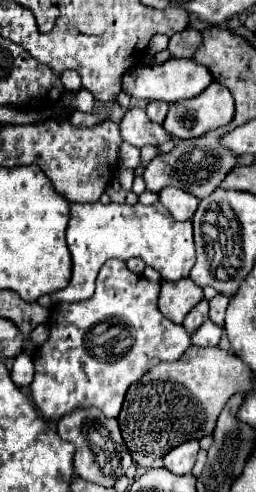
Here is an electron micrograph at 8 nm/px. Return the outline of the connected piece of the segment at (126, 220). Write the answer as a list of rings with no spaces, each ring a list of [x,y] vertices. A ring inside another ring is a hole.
[[[100,201],[72,203],[66,239],[72,255],[72,277],[64,289],[54,291],[50,295],[52,305],[78,303],[92,297],[94,279],[100,267],[112,257],[122,261],[140,257],[146,265],[162,273],[164,281],[178,281],[188,277],[196,259],[194,241],[192,241],[192,223],[174,221],[172,215],[160,203],[154,203],[154,205],[142,205],[142,203],[102,205]]]

